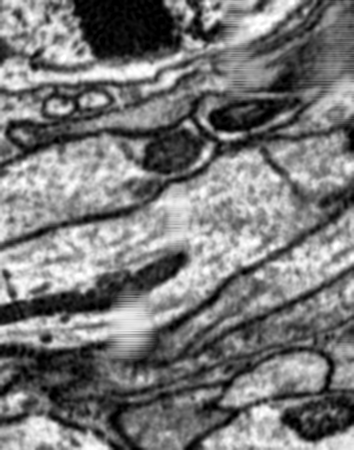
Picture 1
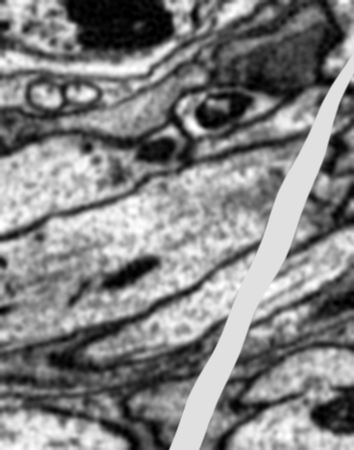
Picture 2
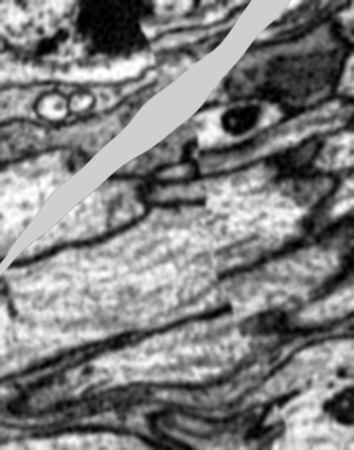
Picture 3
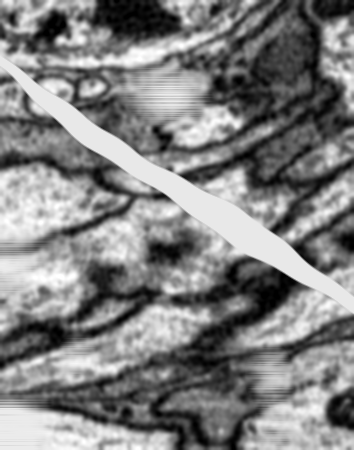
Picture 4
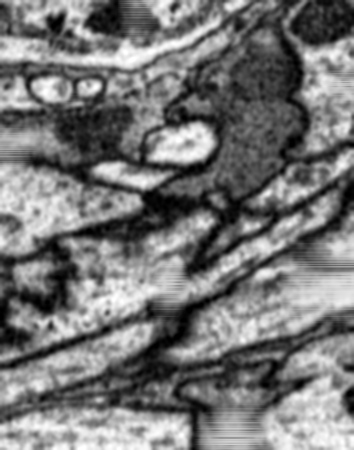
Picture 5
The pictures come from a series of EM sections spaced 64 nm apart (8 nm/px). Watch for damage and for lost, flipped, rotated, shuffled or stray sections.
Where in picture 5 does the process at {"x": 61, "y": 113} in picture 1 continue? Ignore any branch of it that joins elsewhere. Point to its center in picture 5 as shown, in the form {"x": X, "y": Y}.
{"x": 55, "y": 90}

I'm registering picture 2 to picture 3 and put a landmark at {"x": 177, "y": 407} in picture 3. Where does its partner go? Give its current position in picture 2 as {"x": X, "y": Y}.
{"x": 158, "y": 375}

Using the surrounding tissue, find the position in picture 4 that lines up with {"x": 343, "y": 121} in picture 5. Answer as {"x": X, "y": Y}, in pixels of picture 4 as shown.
{"x": 350, "y": 106}

